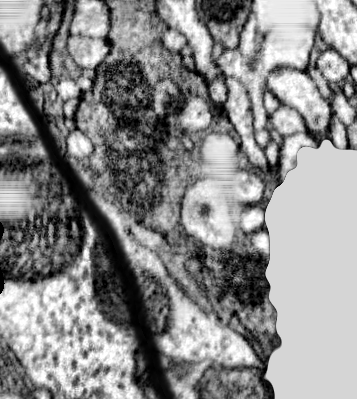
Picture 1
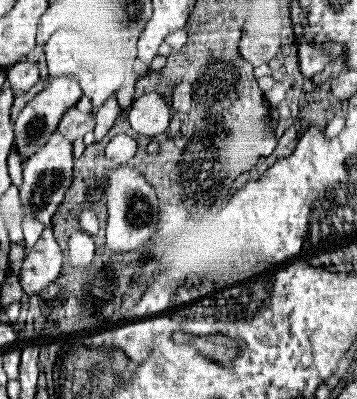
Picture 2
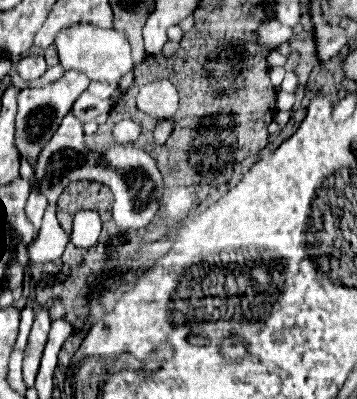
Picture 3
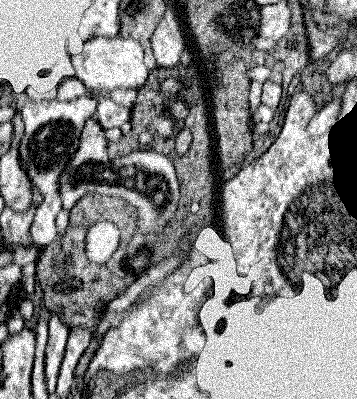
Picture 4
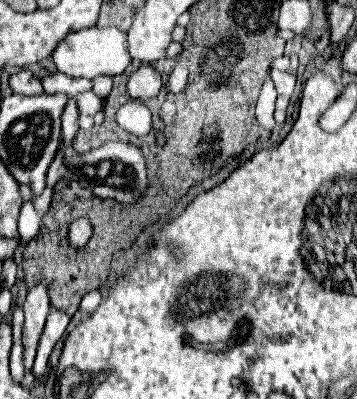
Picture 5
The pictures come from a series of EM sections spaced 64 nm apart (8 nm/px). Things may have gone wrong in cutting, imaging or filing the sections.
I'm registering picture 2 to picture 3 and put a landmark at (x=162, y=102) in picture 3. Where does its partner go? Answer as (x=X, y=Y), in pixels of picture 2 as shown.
(x=156, y=117)

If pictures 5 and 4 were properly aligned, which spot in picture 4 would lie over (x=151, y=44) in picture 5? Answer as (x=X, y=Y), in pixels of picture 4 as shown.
(x=173, y=50)

